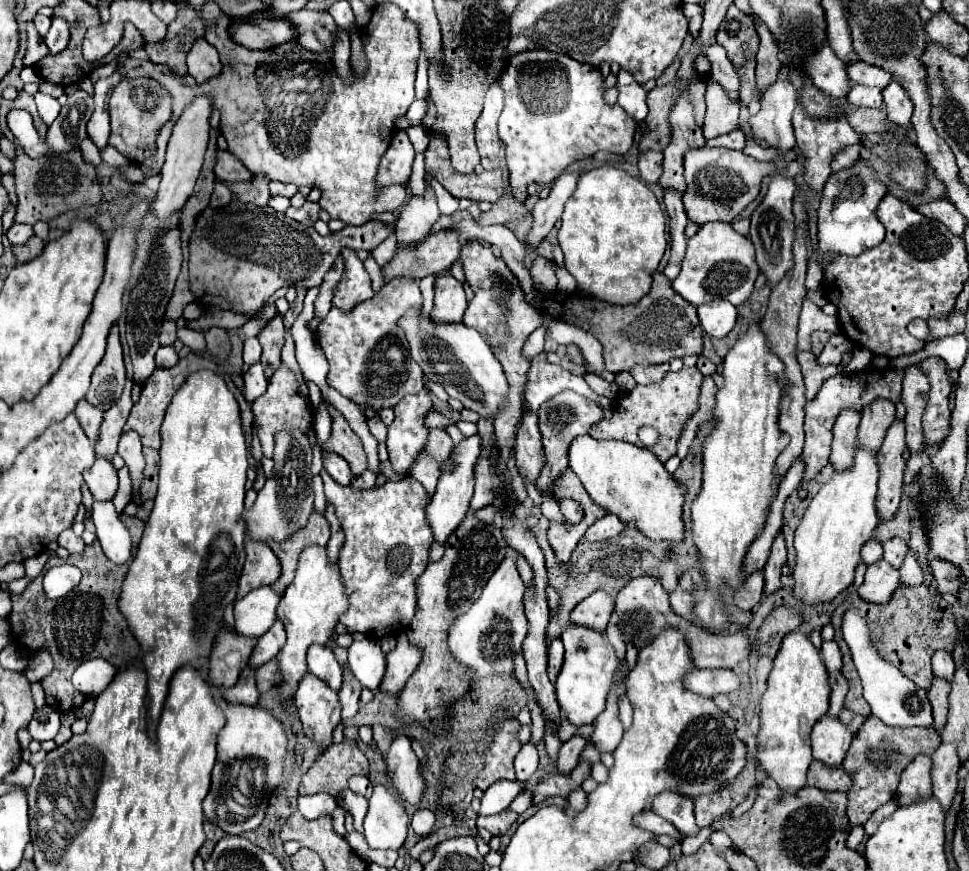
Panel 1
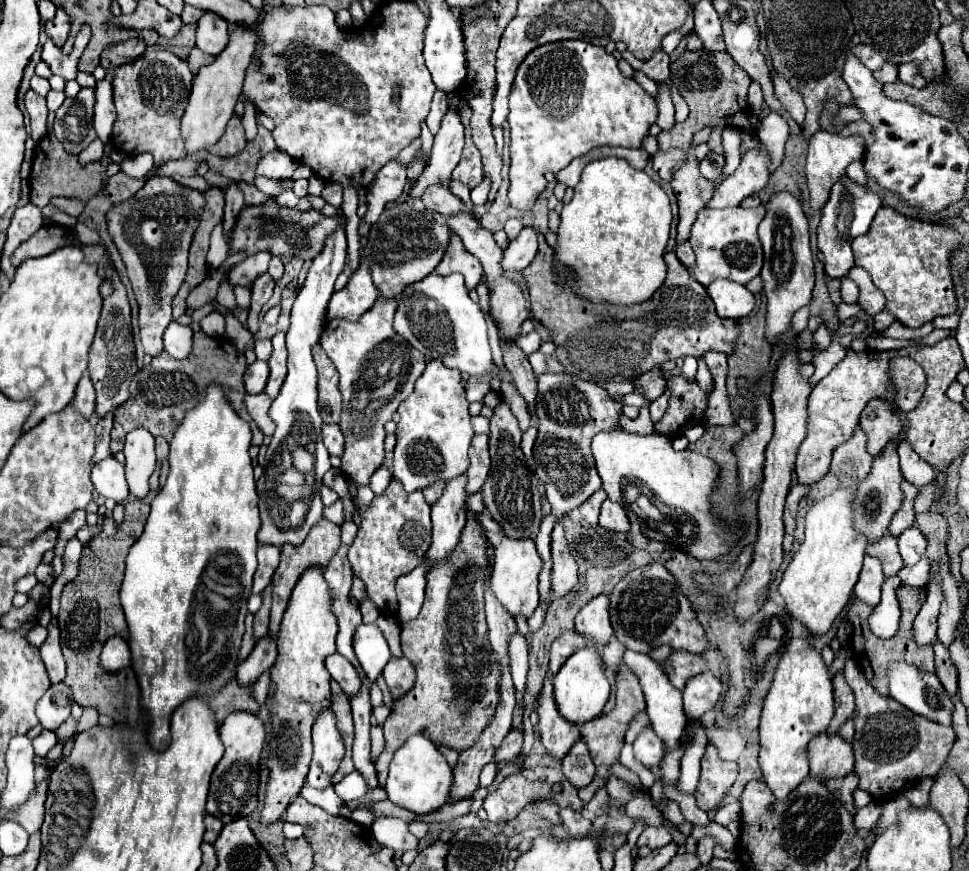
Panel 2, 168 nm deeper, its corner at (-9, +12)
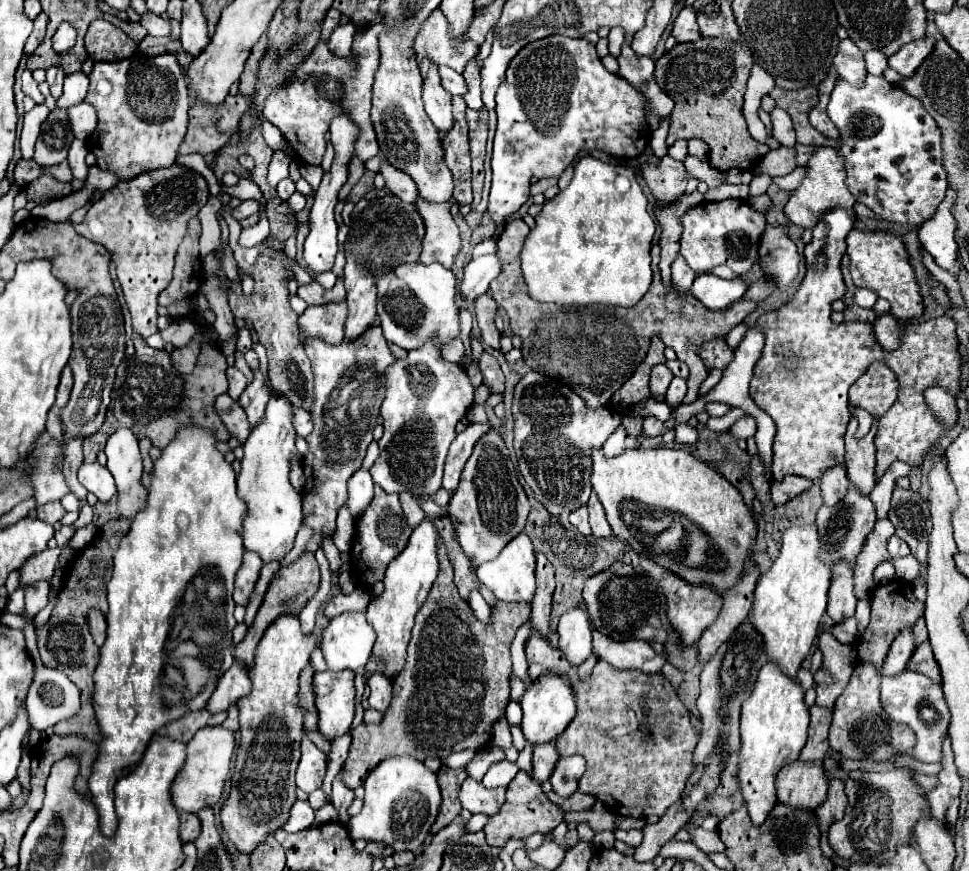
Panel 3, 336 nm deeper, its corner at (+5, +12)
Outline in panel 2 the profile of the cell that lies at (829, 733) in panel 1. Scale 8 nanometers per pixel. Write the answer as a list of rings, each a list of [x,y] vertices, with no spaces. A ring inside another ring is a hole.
[[[821,732],[809,742],[811,774],[825,778],[841,778],[853,770],[853,742],[845,740],[839,732]]]

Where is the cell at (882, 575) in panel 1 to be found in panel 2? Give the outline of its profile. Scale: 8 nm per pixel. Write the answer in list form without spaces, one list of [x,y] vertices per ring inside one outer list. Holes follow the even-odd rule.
[[[865,556],[863,570],[859,574],[859,580],[855,584],[853,594],[859,600],[863,600],[863,602],[867,602],[871,606],[877,606],[879,600],[881,600],[883,580],[885,580],[885,574],[883,574],[883,568],[881,568],[881,560]]]

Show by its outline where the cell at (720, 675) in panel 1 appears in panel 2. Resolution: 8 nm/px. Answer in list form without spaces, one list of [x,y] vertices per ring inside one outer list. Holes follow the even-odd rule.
[[[671,652],[671,656],[661,666],[663,670],[667,670],[667,676],[671,678],[671,684],[677,690],[683,690],[689,678],[709,670],[709,664],[703,656],[687,652]]]

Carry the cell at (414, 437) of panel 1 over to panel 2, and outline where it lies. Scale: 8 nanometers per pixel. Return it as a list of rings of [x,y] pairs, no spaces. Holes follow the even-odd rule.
[[[431,360],[415,382],[413,394],[399,404],[399,414],[393,476],[403,482],[407,492],[427,488],[439,478],[451,480],[469,468],[467,450],[475,434],[469,424],[469,402],[465,400],[459,370],[445,368],[441,362]]]

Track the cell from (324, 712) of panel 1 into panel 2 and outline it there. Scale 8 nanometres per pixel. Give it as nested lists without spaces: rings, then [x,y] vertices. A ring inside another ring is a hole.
[[[329,704],[319,712],[313,724],[313,760],[307,774],[307,782],[313,788],[329,786],[331,776],[337,772],[343,754],[345,746],[335,724],[335,712]]]

